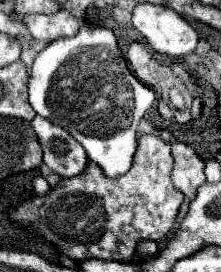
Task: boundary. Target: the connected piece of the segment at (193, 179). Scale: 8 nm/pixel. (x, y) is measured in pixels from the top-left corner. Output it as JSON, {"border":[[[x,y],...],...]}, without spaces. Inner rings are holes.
{"border":[[[183,142],[171,144],[175,168],[173,168],[173,184],[181,190],[189,200],[195,198],[197,188],[205,182],[205,162],[195,154],[195,150]]]}

